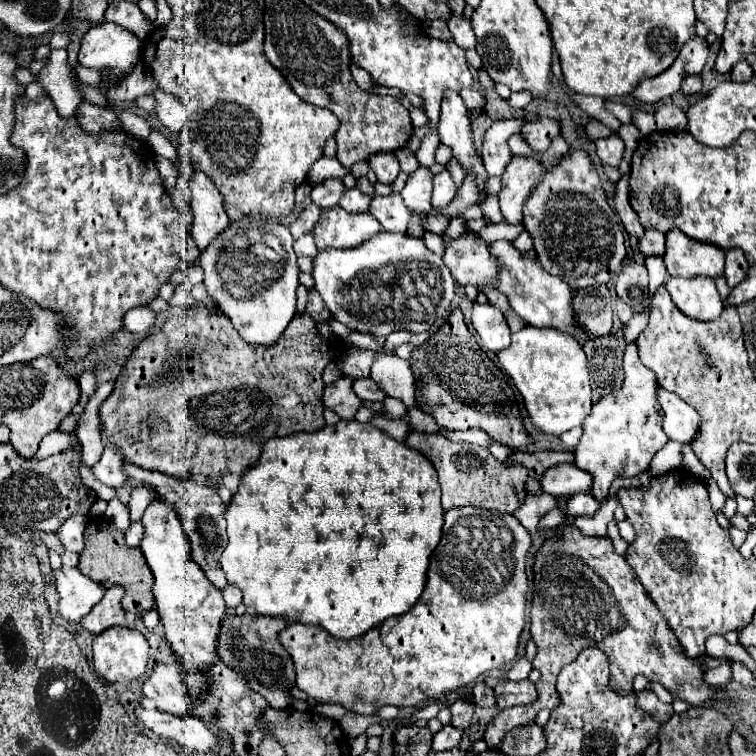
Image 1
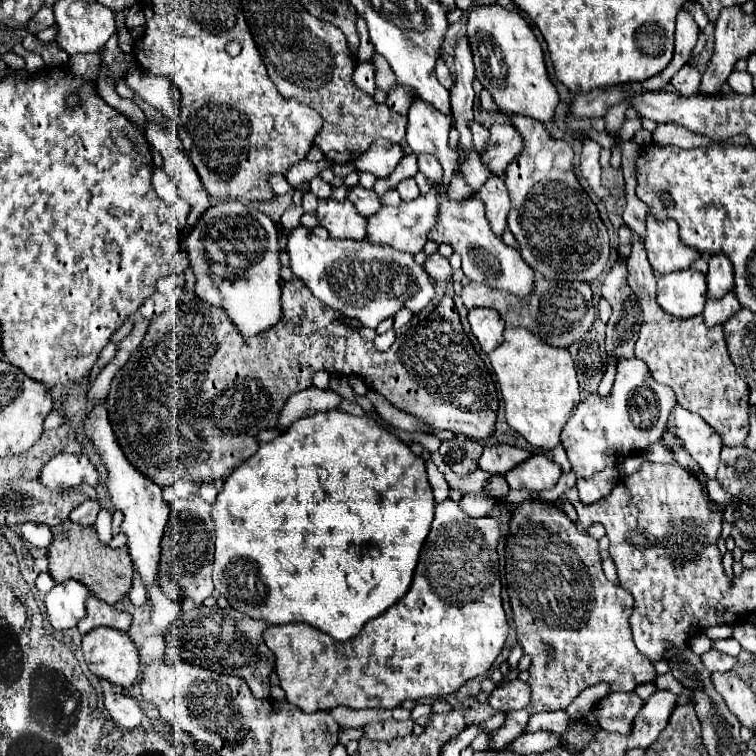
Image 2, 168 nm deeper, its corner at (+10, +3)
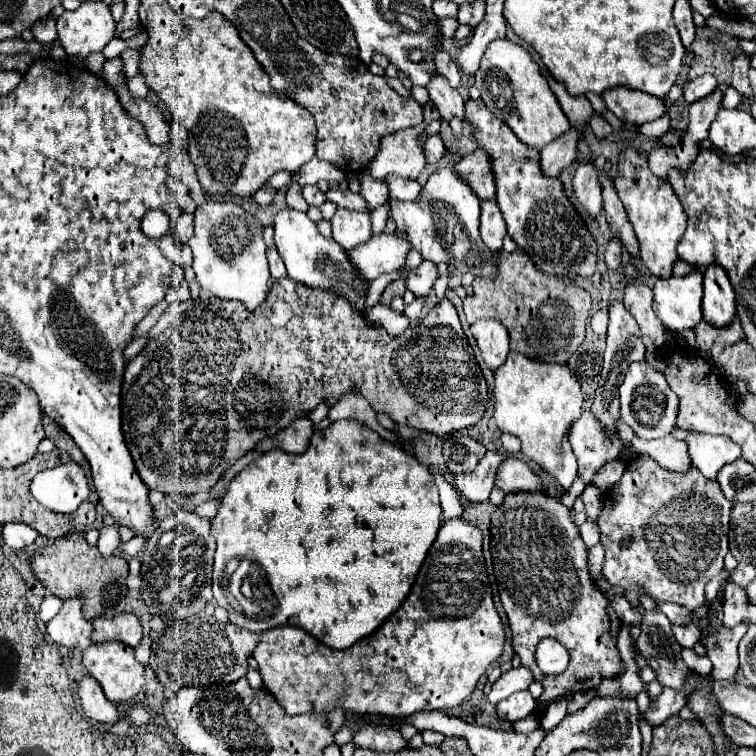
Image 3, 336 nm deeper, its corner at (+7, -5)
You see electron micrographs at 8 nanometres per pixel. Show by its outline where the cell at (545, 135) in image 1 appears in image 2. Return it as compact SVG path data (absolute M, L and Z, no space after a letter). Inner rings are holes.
M496 123L490 127L490 147L482 153L482 163L494 173L502 175L506 167L518 157L522 151L522 135L510 127L510 123Z

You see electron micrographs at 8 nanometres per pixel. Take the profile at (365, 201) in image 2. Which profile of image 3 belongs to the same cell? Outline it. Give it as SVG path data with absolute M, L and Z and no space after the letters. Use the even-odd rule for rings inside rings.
M329 189L325 193L327 201L335 203L337 207L345 207L345 209L355 209L355 211L367 211L367 203L363 201L363 197L359 193L353 191L341 191L341 189Z

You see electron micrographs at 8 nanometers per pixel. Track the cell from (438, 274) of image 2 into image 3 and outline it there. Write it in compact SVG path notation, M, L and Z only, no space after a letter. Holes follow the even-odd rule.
M423 261L407 275L405 285L407 285L407 291L411 291L415 297L425 297L433 289L435 279L437 279L435 265L429 261Z

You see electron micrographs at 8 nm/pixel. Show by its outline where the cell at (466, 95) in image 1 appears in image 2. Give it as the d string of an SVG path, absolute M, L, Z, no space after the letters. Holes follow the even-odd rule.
M438 61L438 63L436 63L436 77L438 77L438 81L440 81L448 91L454 87L454 79L450 77L450 71L448 71L448 67L446 67L444 61Z

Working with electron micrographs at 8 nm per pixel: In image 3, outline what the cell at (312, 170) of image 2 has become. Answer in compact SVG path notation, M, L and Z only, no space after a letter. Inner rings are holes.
M279 171L279 173L275 173L269 181L267 181L267 185L271 187L271 189L287 189L287 185L289 185L289 181L291 181L291 173L287 173L287 171Z

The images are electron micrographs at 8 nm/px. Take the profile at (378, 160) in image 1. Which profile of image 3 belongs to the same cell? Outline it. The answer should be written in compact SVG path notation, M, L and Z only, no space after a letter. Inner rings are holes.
M419 123L417 127L385 135L373 163L369 165L369 173L375 179L385 179L391 173L405 179L417 179L427 163L423 147L419 143L425 129L427 123Z

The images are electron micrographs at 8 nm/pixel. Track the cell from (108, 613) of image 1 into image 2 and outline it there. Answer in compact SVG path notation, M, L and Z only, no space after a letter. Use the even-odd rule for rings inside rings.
M90 595L86 599L86 615L84 619L78 623L78 631L82 635L86 635L88 631L96 629L96 627L114 627L120 631L128 631L132 623L132 617L126 611L120 611L108 603L102 603L102 599Z

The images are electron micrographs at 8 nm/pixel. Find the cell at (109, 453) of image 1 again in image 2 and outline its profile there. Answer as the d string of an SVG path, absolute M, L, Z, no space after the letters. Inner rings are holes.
M60 453L52 457L40 475L40 481L52 491L72 489L82 481L94 487L98 485L98 479L100 479L98 469L92 465L92 461L84 453L82 455Z

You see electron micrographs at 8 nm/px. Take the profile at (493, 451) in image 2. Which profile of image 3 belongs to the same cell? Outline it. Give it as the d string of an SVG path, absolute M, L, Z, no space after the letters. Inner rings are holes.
M487 451L485 457L477 463L477 467L471 473L455 475L455 481L453 481L455 487L471 503L483 503L483 501L487 501L489 493L493 489L497 467L501 465L503 459L505 459L505 455L495 453L495 451Z

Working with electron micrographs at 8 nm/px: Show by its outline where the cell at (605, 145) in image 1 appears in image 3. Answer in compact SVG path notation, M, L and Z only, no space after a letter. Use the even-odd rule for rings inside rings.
M581 163L573 177L573 191L577 201L585 207L585 211L597 219L601 213L601 187L591 163Z

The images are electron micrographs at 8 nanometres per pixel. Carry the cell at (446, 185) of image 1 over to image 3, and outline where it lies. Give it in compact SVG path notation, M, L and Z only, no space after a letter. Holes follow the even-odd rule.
M441 133L427 135L427 139L425 139L425 157L427 157L427 163L429 165L437 165L443 159L443 153L445 153L445 143L443 143Z

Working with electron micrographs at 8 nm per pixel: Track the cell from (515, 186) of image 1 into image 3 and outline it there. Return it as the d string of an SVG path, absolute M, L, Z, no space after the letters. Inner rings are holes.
M495 201L481 203L481 239L489 251L501 251L501 241L507 233L505 219Z

